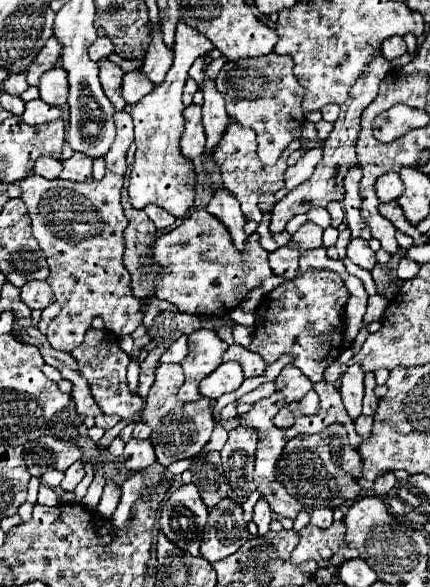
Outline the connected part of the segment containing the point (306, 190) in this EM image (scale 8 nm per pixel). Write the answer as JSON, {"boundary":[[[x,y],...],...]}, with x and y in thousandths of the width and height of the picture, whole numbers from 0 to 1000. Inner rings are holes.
{"boundary":[[[888,89],[860,106],[860,112],[847,116],[847,123],[837,126],[837,133],[823,140],[819,153],[814,153],[814,164],[809,170],[791,181],[791,198],[786,204],[777,208],[777,221],[767,225],[767,232],[758,235],[751,250],[749,276],[735,283],[730,296],[707,310],[698,313],[693,320],[674,324],[642,351],[637,351],[637,361],[633,361],[633,371],[628,371],[628,399],[651,399],[660,395],[665,382],[674,371],[684,371],[688,365],[712,365],[726,351],[763,351],[767,344],[795,344],[800,337],[800,303],[809,296],[809,290],[823,283],[828,276],[828,239],[837,232],[837,198],[847,191],[847,184],[874,167],[879,160],[879,143],[888,140],[888,133],[907,123],[907,106],[888,95]]]}

